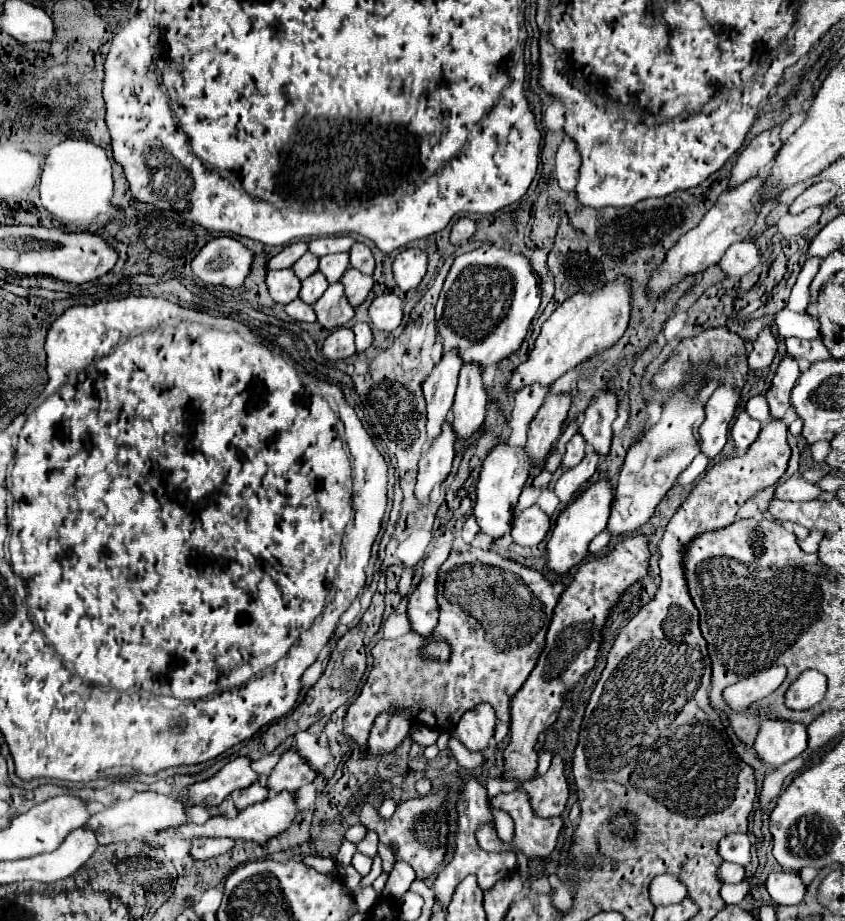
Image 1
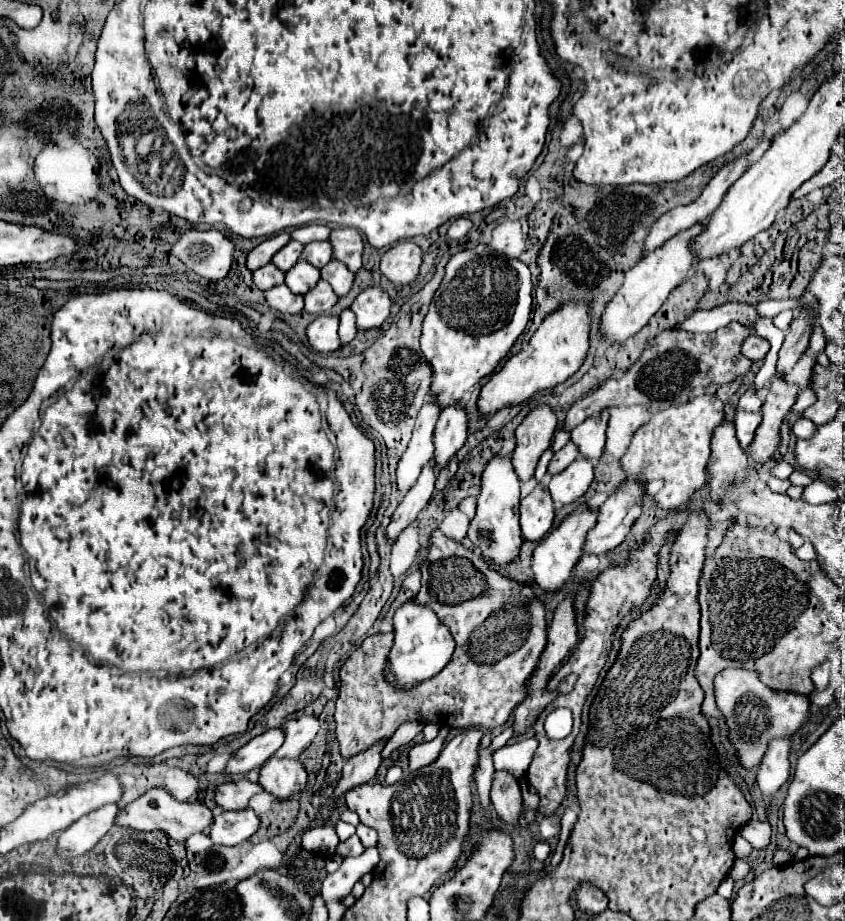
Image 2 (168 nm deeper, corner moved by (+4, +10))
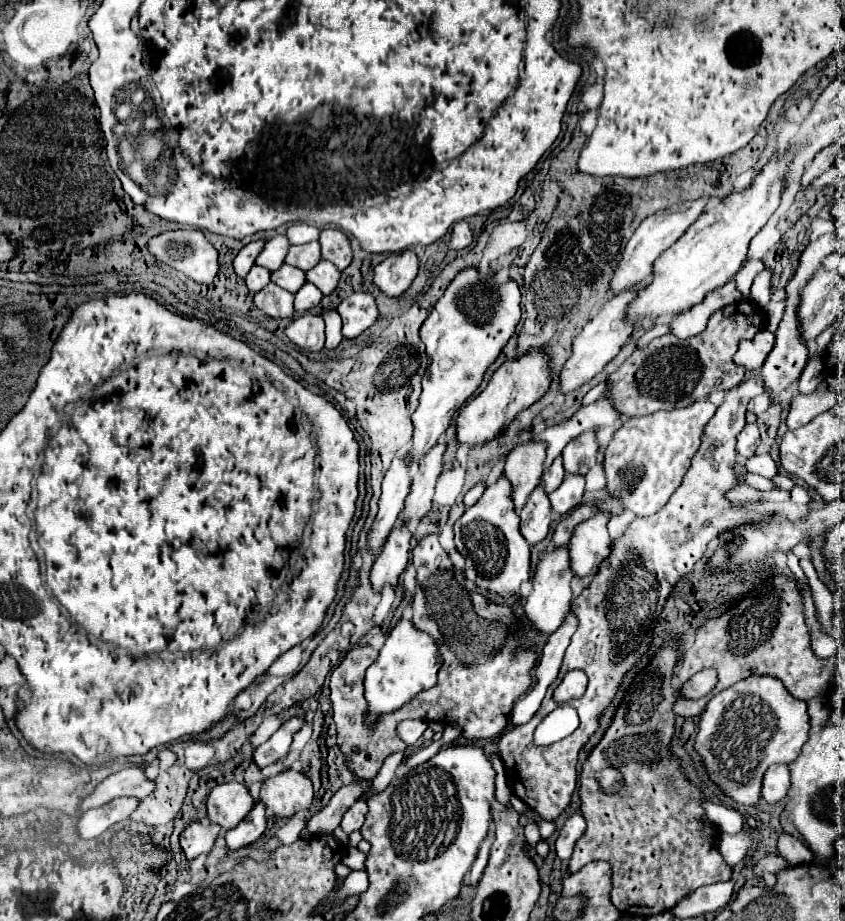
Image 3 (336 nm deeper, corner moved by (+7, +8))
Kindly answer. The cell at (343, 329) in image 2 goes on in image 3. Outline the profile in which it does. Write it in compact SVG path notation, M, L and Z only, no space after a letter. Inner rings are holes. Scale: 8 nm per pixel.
M336 310L322 312L322 318L326 322L326 348L332 350L342 342L342 318L338 316Z

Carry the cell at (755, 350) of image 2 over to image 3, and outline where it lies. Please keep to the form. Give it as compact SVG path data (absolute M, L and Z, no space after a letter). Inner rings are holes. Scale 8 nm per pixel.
M760 330L752 340L742 340L734 354L734 362L758 372L774 346L774 334L768 330Z

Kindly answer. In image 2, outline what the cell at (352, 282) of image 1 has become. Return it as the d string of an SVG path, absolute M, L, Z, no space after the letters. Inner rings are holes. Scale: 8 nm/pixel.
M331 260L327 266L321 268L321 278L331 284L331 288L333 288L333 292L335 292L337 296L345 296L345 294L349 292L351 284L353 284L355 274L349 272L343 262Z

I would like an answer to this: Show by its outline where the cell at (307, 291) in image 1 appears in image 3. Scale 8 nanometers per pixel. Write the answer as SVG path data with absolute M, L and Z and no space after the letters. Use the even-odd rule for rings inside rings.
M284 264L282 268L278 268L276 272L272 272L272 282L274 284L282 284L280 288L288 290L288 292L298 292L298 288L302 288L302 284L306 282L306 274L294 266L288 266Z

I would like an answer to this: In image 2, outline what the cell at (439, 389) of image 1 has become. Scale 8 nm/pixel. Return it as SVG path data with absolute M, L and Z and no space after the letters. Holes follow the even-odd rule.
M425 402L417 414L411 442L407 450L401 454L397 464L395 484L397 484L399 498L403 498L407 490L417 482L421 468L429 462L429 454L433 454L433 426L437 418L439 418L439 410L433 410L433 406Z

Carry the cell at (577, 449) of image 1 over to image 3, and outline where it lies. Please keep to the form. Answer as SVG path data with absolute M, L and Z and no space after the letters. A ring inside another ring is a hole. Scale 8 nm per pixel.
M558 456L558 458L552 462L552 466L548 468L546 476L544 476L544 488L546 488L546 492L556 490L556 488L560 486L562 478L564 478L564 468L562 468L562 458Z

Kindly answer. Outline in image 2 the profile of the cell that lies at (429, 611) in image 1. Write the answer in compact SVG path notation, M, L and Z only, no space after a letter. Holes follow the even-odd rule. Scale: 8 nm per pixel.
M407 602L395 612L395 638L393 648L389 652L389 660L383 670L383 678L397 690L413 688L437 676L451 660L453 650L455 642L451 638L451 632L441 624L441 620L433 616L429 608L417 606L415 602Z

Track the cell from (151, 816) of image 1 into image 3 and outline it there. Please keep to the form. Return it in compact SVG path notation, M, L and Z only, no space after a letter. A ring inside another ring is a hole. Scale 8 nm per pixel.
M198 820L190 822L186 826L186 830L180 834L180 846L182 846L186 858L192 860L200 854L208 854L214 846L214 840L218 838L218 834L220 834L218 824L208 824L206 822L206 826L204 826Z

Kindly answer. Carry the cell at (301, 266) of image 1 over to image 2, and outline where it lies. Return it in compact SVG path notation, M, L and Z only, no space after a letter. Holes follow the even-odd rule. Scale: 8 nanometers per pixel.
M291 240L289 244L285 244L285 246L271 258L271 262L273 262L279 270L287 272L287 270L289 270L291 266L295 266L295 262L299 260L301 250L303 250L303 244L297 242L297 240Z

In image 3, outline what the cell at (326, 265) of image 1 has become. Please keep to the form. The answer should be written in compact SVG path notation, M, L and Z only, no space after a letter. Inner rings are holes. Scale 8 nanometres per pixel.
M308 242L308 244L300 244L300 246L290 246L288 256L286 256L286 264L308 272L310 268L314 268L320 262L320 258L322 258L320 244Z

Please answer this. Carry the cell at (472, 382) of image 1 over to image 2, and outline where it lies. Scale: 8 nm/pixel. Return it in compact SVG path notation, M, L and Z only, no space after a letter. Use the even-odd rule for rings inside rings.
M463 406L443 410L433 430L433 466L437 472L449 466L449 460L463 448L467 440L467 414Z

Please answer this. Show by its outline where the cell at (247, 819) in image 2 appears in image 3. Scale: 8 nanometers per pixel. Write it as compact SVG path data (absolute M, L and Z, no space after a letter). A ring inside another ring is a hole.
M258 802L236 828L232 828L230 832L224 834L224 840L226 840L228 848L238 850L238 848L244 848L244 846L250 846L252 842L256 842L264 830L266 830L264 804Z

